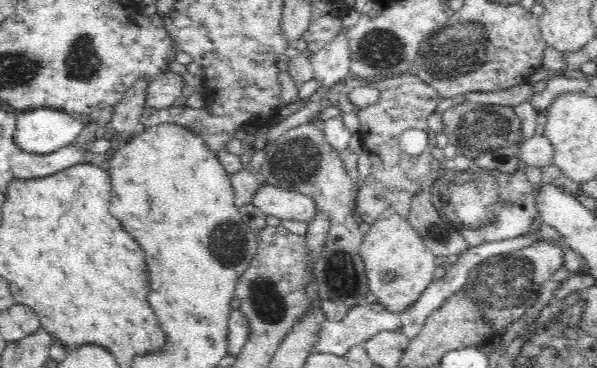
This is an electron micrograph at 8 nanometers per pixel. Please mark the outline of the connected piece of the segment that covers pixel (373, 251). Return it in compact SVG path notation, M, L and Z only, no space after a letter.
M390 207L370 225L360 246L365 263L369 290L387 310L401 312L415 302L421 292L433 282L433 272L439 259L425 246L420 234L409 224L407 217Z

